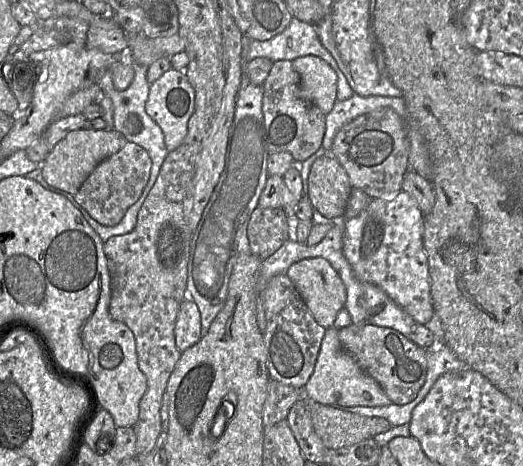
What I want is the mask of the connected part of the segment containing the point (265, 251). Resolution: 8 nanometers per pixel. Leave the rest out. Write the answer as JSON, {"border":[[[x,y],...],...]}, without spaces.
{"border":[[[257,206],[251,214],[247,234],[252,254],[262,261],[267,259],[290,239],[284,208]]]}

